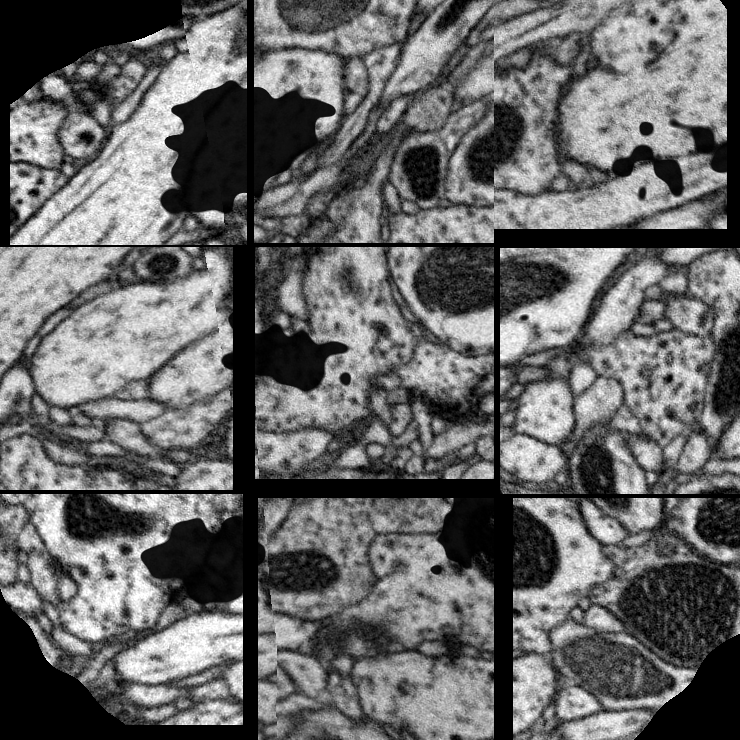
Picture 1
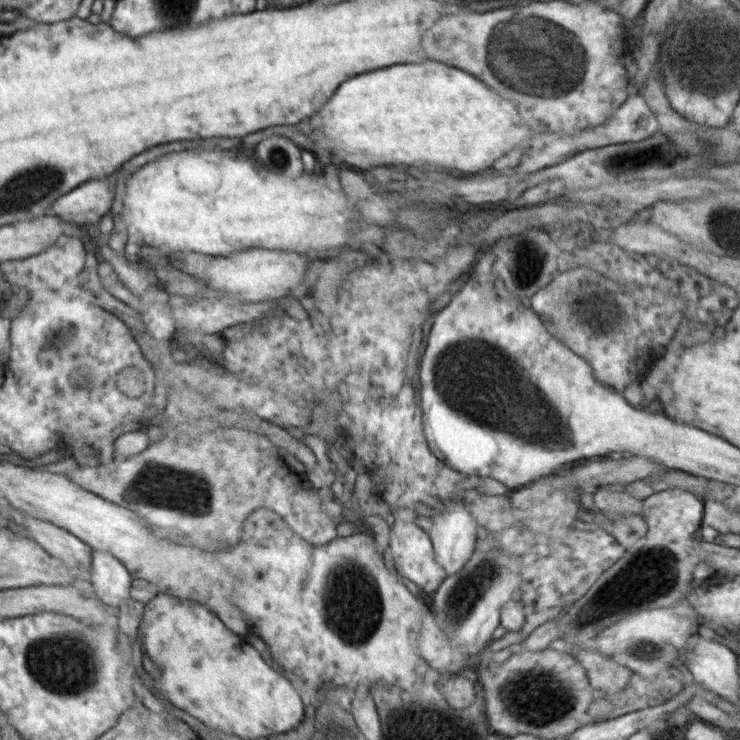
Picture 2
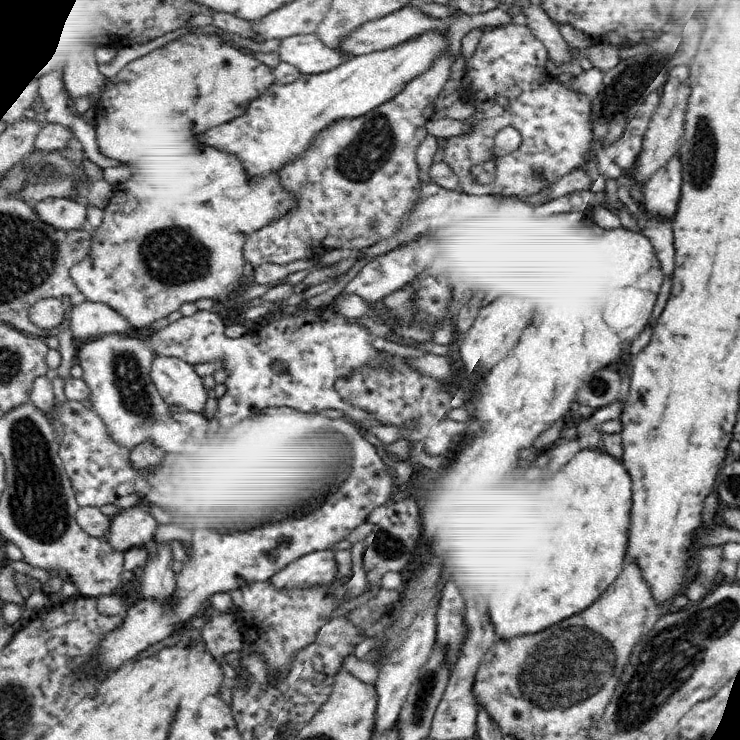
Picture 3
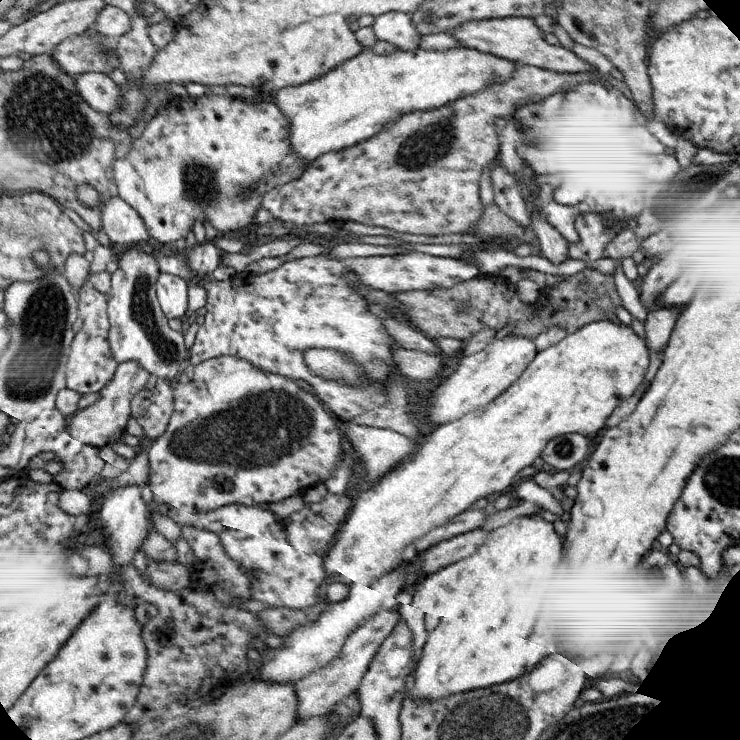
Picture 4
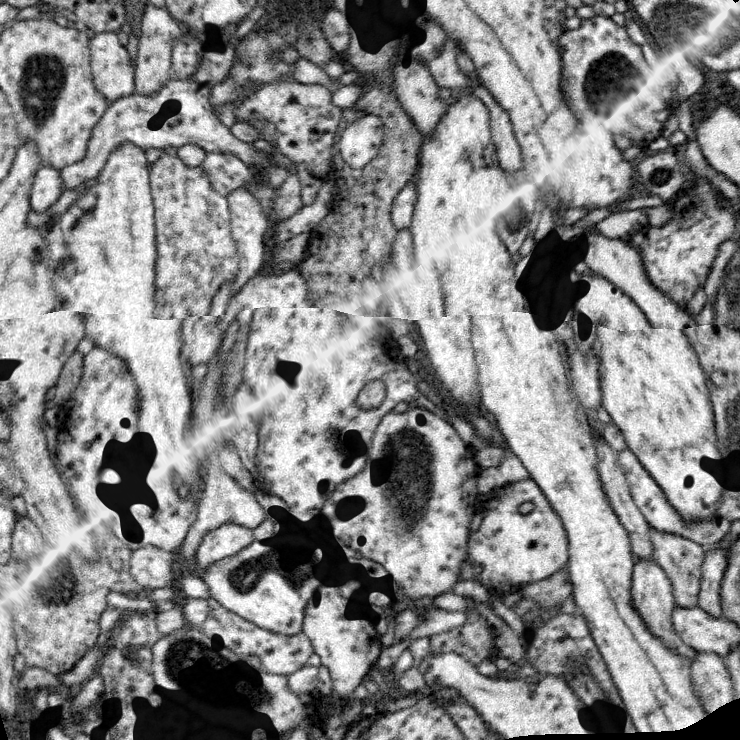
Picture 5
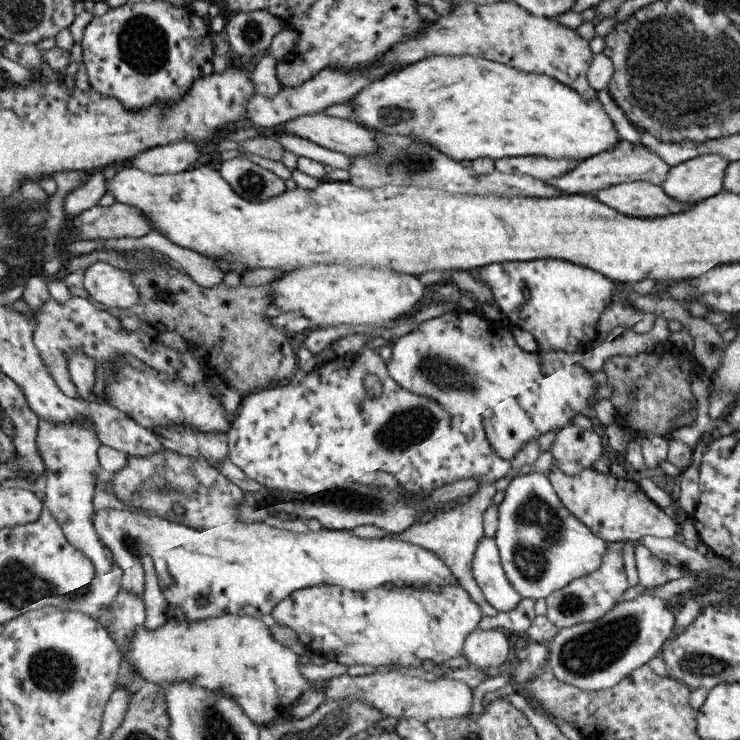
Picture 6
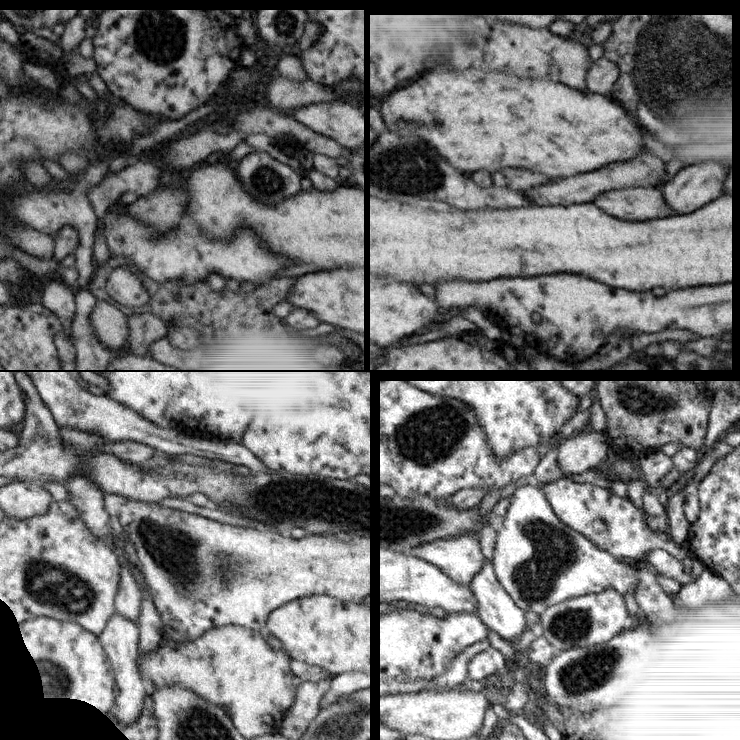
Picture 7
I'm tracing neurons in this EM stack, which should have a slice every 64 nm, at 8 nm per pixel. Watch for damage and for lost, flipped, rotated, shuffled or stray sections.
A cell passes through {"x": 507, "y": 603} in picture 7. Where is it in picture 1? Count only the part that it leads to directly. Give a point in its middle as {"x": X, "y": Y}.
{"x": 545, "y": 412}

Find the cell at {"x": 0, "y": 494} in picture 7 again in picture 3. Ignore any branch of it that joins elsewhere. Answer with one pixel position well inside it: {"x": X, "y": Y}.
{"x": 407, "y": 23}

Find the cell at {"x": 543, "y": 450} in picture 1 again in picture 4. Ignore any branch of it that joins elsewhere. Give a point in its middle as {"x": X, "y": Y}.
{"x": 266, "y": 321}

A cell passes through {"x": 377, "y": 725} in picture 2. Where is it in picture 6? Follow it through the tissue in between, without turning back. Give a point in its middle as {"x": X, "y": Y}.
{"x": 415, "y": 735}

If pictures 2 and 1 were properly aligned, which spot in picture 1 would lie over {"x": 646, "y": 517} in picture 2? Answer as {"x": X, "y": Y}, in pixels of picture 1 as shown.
{"x": 704, "y": 297}

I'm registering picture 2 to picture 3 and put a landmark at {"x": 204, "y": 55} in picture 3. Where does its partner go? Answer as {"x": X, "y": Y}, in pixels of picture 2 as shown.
{"x": 168, "y": 667}

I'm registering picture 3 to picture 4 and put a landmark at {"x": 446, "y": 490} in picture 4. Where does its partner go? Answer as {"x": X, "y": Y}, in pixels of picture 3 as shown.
{"x": 494, "y": 458}

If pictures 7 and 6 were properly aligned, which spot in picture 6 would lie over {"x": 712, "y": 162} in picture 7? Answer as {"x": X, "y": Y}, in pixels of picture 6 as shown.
{"x": 702, "y": 160}

